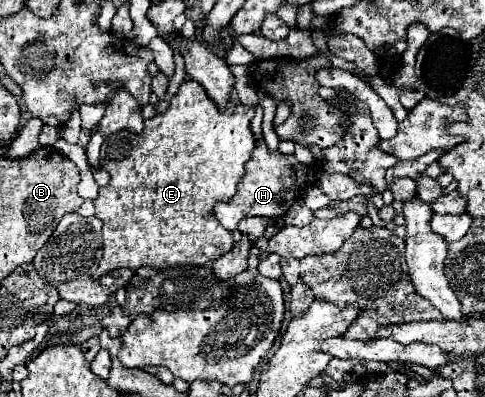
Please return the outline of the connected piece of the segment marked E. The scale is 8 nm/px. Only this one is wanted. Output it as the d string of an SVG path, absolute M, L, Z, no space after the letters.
M184 80L178 94L172 96L170 108L164 114L146 120L142 134L132 134L126 130L104 140L100 164L110 174L110 182L100 188L100 194L94 200L96 216L104 222L104 256L94 274L96 278L118 268L134 270L140 266L152 266L154 270L166 270L174 266L202 266L232 250L232 232L228 232L214 218L212 208L218 200L232 198L236 184L246 174L244 164L250 160L256 146L250 130L252 118L254 108L232 102L226 112L218 112L198 82Z

